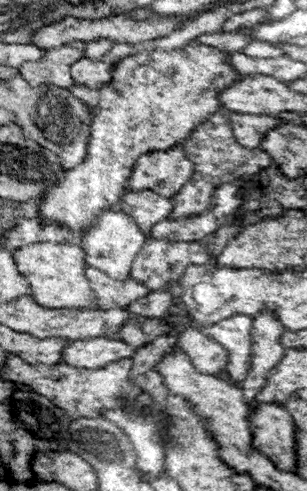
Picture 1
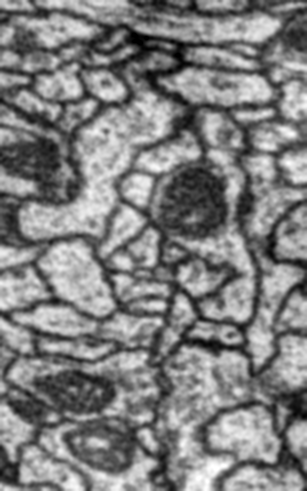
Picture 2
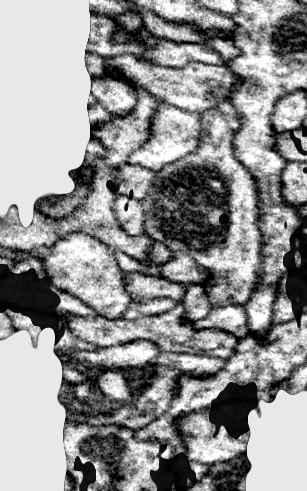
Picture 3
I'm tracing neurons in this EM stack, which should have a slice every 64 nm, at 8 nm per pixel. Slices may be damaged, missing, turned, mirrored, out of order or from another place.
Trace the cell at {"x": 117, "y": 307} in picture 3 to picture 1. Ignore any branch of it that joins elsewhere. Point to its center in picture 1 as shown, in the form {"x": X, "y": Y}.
{"x": 56, "y": 273}

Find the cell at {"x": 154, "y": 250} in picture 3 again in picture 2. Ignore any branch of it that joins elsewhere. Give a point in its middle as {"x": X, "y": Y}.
{"x": 172, "y": 255}

